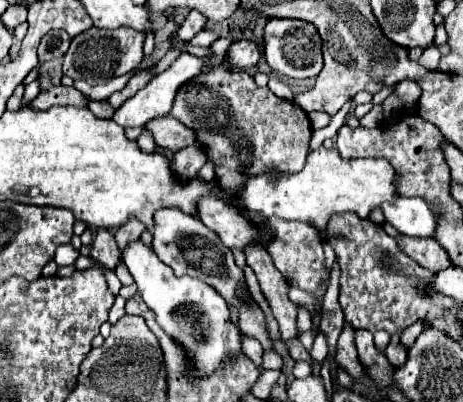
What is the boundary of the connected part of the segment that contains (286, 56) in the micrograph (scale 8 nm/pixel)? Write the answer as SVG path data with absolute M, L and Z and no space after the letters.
M268 20L264 28L264 56L272 70L290 78L314 78L324 66L318 30L302 20Z

